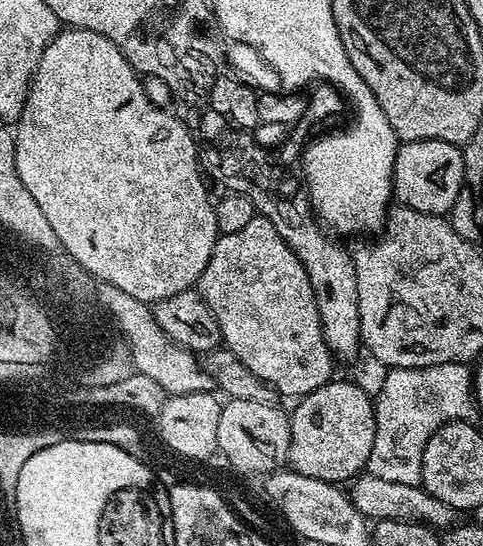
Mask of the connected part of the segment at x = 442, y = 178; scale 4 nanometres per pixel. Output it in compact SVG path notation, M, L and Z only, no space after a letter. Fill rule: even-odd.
M421 139L402 143L394 162L394 195L404 207L420 213L445 216L454 208L464 177L463 148L457 143Z

